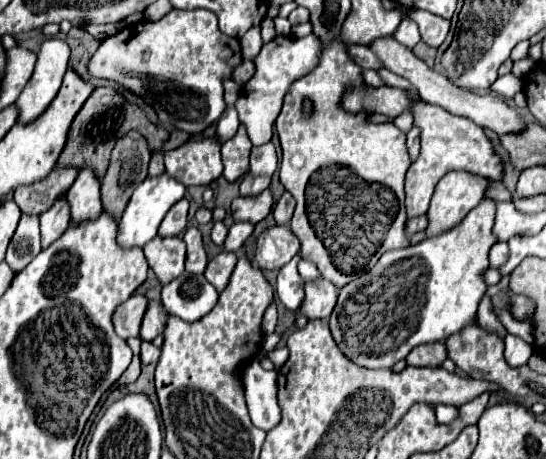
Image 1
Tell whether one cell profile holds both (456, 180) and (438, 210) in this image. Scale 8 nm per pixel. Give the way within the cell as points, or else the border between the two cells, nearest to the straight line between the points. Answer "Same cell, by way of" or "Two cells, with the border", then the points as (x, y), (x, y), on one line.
Same cell, by way of (443, 194)

